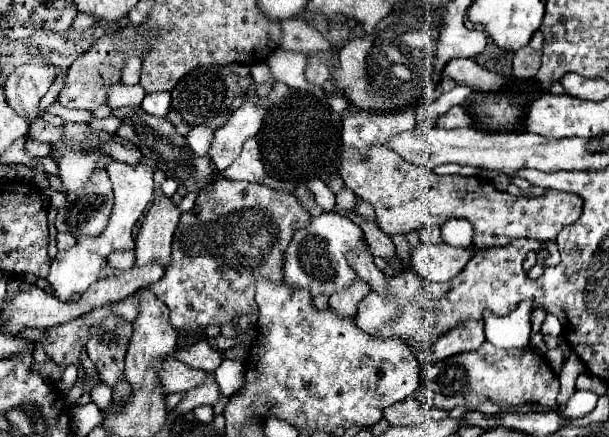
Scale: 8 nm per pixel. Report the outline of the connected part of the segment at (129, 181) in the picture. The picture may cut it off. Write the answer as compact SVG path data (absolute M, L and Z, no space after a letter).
M111 162L105 170L113 182L113 192L115 192L115 204L113 204L111 218L109 218L105 232L99 236L91 236L91 238L77 236L75 246L69 250L59 250L55 260L51 262L51 272L47 276L47 282L51 284L53 294L61 302L71 302L73 294L83 294L93 282L97 282L99 270L111 252L135 248L135 240L133 240L135 222L139 220L139 216L143 214L143 210L153 198L153 168L145 164L129 166L121 162Z

